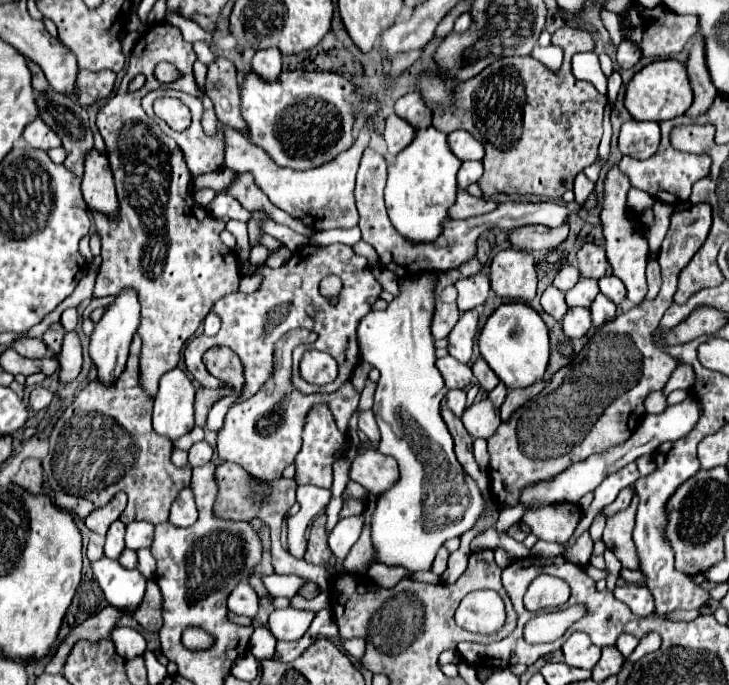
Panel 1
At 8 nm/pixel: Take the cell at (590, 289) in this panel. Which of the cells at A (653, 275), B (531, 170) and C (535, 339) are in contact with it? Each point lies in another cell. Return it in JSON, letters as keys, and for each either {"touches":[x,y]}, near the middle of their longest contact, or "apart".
{"A":"apart","B":"apart","C":"apart"}

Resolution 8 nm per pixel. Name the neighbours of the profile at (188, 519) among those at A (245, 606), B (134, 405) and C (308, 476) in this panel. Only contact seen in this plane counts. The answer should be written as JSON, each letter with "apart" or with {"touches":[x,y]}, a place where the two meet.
{"A":"apart","B":{"touches":[174,501]},"C":"apart"}

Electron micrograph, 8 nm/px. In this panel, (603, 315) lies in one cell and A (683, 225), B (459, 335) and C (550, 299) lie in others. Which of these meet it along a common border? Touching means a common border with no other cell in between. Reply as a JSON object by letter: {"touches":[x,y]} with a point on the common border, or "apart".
{"A":{"touches":[608,321]},"B":"apart","C":"apart"}

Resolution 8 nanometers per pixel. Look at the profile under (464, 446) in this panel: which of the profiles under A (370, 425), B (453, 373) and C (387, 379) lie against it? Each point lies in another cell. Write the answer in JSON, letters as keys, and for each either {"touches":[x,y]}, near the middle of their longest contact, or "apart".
{"A":"apart","B":"apart","C":{"touches":[454,449]}}

